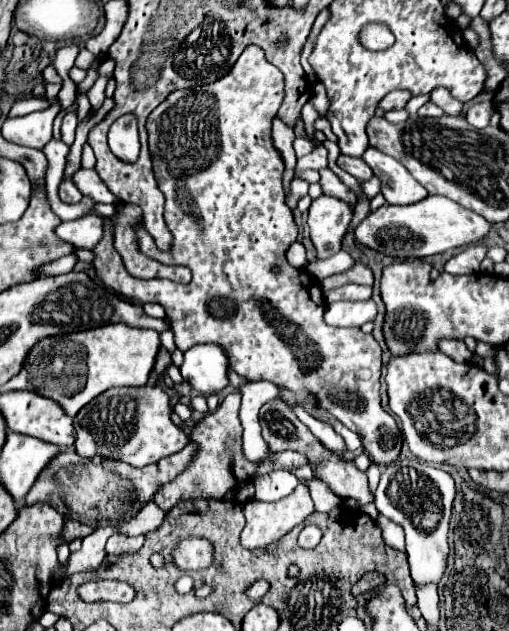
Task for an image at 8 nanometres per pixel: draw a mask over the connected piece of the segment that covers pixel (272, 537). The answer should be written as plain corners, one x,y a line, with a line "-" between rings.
301,483
289,497
275,501
275,503
259,503
259,501
247,501
245,505
245,517
247,517
247,525
241,533
241,545
247,549
257,549
257,547
267,547
271,543
275,543
277,539
281,539
285,533
289,533
295,525
303,523
305,517
309,517
313,513
313,501
309,497
307,487

